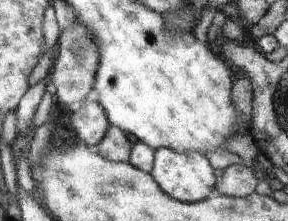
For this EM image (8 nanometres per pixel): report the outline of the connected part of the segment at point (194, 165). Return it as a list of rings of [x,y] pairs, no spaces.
[[[160,147],[155,150],[156,161],[151,175],[160,187],[171,197],[186,203],[200,203],[212,192],[216,184],[213,165],[208,164],[208,157],[196,151],[179,153],[174,149]]]

